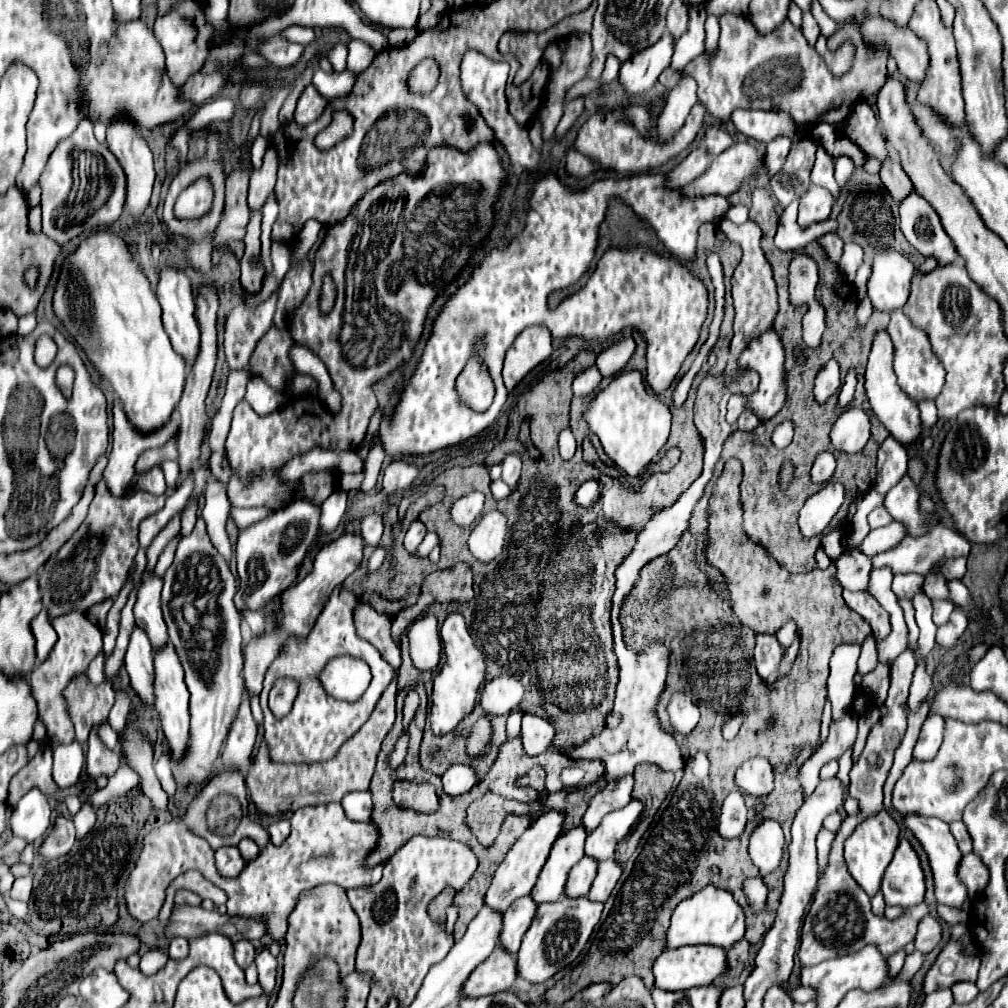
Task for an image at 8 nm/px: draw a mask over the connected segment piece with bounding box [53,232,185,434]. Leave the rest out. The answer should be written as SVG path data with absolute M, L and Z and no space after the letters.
M97 232L89 236L73 256L69 256L67 268L61 272L57 282L53 310L63 322L65 334L71 338L71 342L85 352L101 376L111 380L111 386L123 402L129 422L141 434L149 434L169 422L183 394L185 360L173 350L161 322L161 306L149 286L149 280L145 278L141 266L131 258L125 242L119 236L111 232Z

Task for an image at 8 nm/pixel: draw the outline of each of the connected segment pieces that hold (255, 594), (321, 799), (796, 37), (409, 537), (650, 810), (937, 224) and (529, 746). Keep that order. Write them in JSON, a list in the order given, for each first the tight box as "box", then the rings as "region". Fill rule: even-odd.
[{"box":[235,500,321,612],"region":[[[309,500],[293,502],[281,512],[271,514],[269,518],[241,530],[237,540],[237,572],[239,572],[239,590],[235,594],[237,612],[243,610],[263,610],[273,598],[281,596],[299,576],[303,558],[309,552],[309,546],[317,538],[321,508],[313,506]]]},{"box":[245,678,397,816],"region":[[[393,678],[393,686],[381,694],[381,702],[377,702],[373,714],[365,722],[345,746],[337,752],[337,758],[329,762],[313,762],[313,764],[277,764],[269,758],[269,748],[259,746],[255,758],[251,760],[251,768],[245,776],[247,790],[251,800],[255,802],[257,810],[267,816],[281,816],[289,810],[295,810],[295,806],[319,806],[327,802],[341,802],[341,798],[347,792],[353,790],[369,790],[379,746],[385,738],[385,734],[391,730],[395,722],[395,692],[397,692],[397,678]]]},{"box":[659,14,887,144],"region":[[[723,14],[719,22],[721,22],[721,40],[717,56],[711,62],[707,62],[705,56],[697,56],[683,70],[673,70],[671,66],[667,66],[667,70],[661,72],[659,82],[669,90],[673,90],[681,78],[685,76],[695,78],[697,100],[699,104],[705,106],[707,114],[711,114],[721,122],[733,120],[733,124],[741,134],[761,140],[765,144],[777,136],[789,136],[797,142],[801,138],[799,124],[805,126],[805,124],[815,124],[819,120],[827,122],[827,114],[837,108],[841,108],[841,114],[829,114],[829,124],[845,122],[843,118],[847,118],[851,106],[859,100],[871,100],[887,80],[887,70],[885,70],[887,52],[865,46],[861,34],[857,32],[857,26],[849,24],[827,39],[827,47],[831,52],[849,40],[855,46],[855,58],[851,70],[843,76],[833,76],[823,58],[815,52],[813,46],[807,44],[801,30],[797,30],[789,20],[785,20],[773,34],[767,36],[757,34],[757,30],[747,18],[739,18],[735,14]],[[773,110],[789,112],[795,118],[795,122],[793,118],[789,118],[789,114]]]},{"box":[403,520,427,554],"region":[[[415,520],[415,522],[411,524],[411,528],[407,530],[407,534],[405,534],[405,540],[403,540],[405,550],[407,550],[409,554],[417,554],[417,546],[423,542],[425,534],[427,534],[427,528],[423,526],[423,522],[421,522],[421,520]]]},{"box":[633,764,673,816],"region":[[[653,764],[637,766],[637,782],[633,788],[633,798],[645,804],[645,816],[653,816],[657,812],[667,792],[671,790],[671,784],[673,784],[671,772],[663,772],[659,766]]]},{"box":[899,190,955,264],"region":[[[915,190],[899,202],[899,216],[907,242],[925,258],[935,256],[939,264],[949,264],[955,260],[955,246],[945,234],[937,212]]]},{"box":[521,714,555,756],"region":[[[525,714],[521,736],[523,736],[523,748],[529,756],[537,756],[541,752],[547,752],[549,748],[553,748],[555,722],[553,722],[553,718]]]}]

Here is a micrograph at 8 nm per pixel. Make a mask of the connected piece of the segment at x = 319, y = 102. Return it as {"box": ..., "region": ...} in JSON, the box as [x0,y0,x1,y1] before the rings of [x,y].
{"box":[295,86,327,126],"region":[[[309,86],[309,88],[305,90],[305,94],[303,94],[303,96],[299,98],[299,102],[297,102],[295,122],[297,122],[299,126],[307,126],[307,124],[315,122],[315,120],[323,114],[325,106],[327,106],[327,100],[321,98],[321,96],[315,92],[313,86]]]}

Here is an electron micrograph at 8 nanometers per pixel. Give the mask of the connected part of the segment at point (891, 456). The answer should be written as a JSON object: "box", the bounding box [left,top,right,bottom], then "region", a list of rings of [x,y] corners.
{"box":[875,436,907,494],"region":[[[893,436],[885,438],[885,442],[879,448],[879,460],[877,460],[877,480],[875,490],[879,494],[887,494],[907,472],[907,450],[905,446],[895,440]]]}

